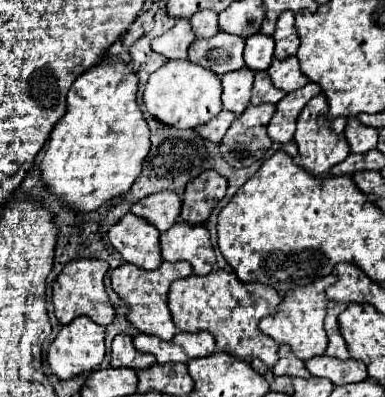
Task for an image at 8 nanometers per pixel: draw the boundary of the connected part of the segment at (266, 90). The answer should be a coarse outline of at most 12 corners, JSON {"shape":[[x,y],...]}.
{"shape":[[255,72],[251,104],[277,104],[277,90],[267,72]]}

